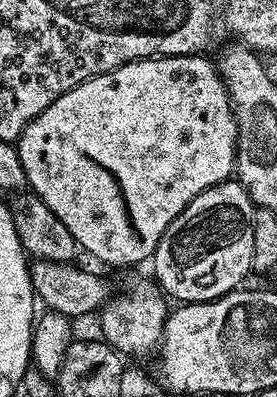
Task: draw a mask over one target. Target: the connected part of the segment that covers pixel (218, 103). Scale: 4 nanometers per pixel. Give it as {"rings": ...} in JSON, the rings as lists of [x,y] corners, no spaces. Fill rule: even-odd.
{"rings":[[[202,54],[198,55],[164,55],[154,59],[134,59],[132,63],[121,65],[109,73],[94,75],[89,81],[69,89],[49,109],[45,109],[29,125],[17,140],[21,165],[25,165],[28,188],[39,196],[53,213],[73,233],[76,244],[83,247],[95,259],[108,263],[111,267],[131,267],[134,263],[143,263],[152,258],[169,225],[179,216],[205,189],[215,187],[218,183],[226,183],[232,178],[235,170],[235,150],[239,144],[239,130],[235,120],[235,109],[231,105],[231,98],[227,92],[227,86],[223,83],[223,77],[219,74],[218,66],[211,63]]]}

